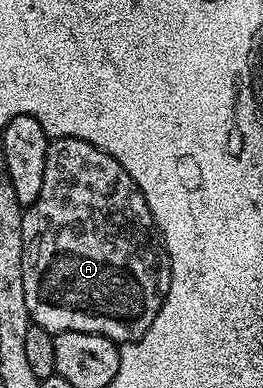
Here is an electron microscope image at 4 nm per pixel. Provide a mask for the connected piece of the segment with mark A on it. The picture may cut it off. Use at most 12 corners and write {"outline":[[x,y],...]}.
{"outline":[[50,140],[22,213],[51,334],[139,340],[172,258],[136,182]]}

